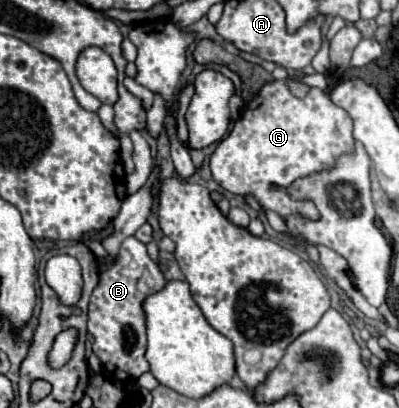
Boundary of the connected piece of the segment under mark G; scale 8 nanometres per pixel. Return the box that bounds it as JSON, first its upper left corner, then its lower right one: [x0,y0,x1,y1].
[210,80,354,220]

